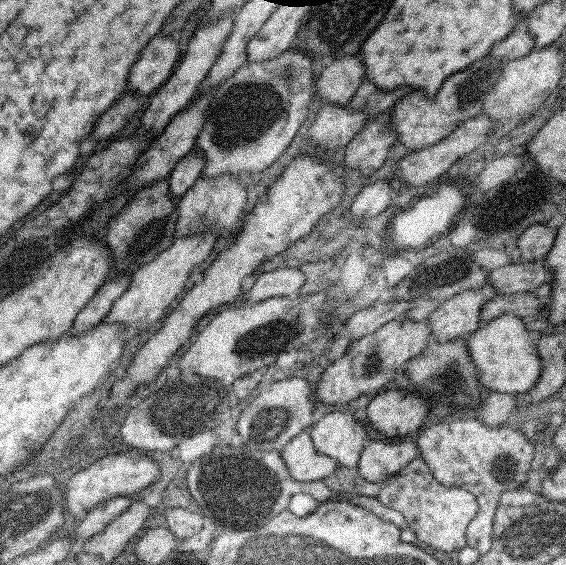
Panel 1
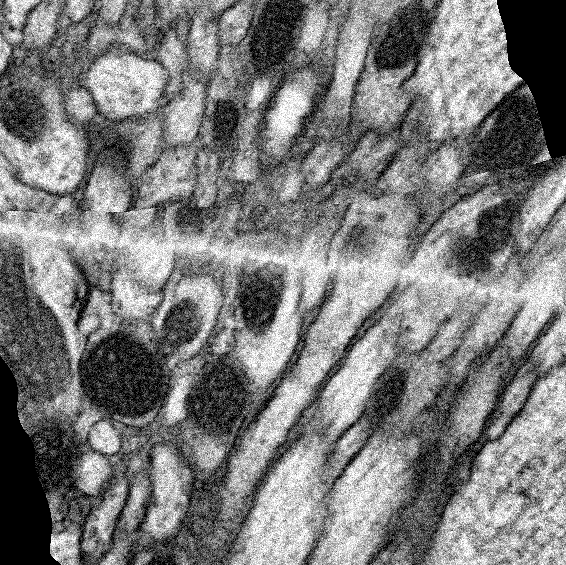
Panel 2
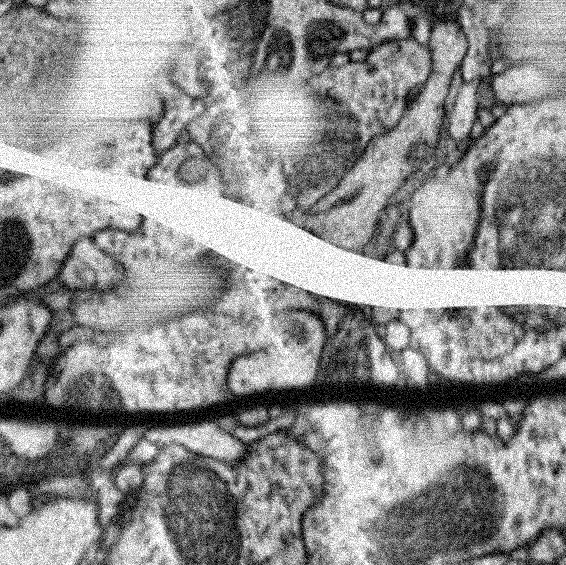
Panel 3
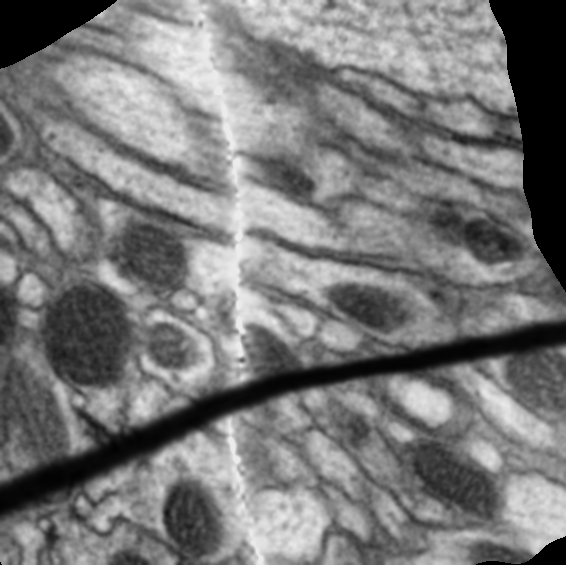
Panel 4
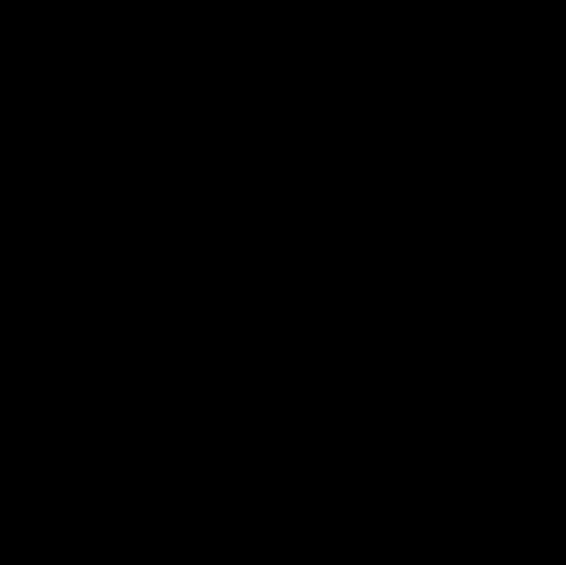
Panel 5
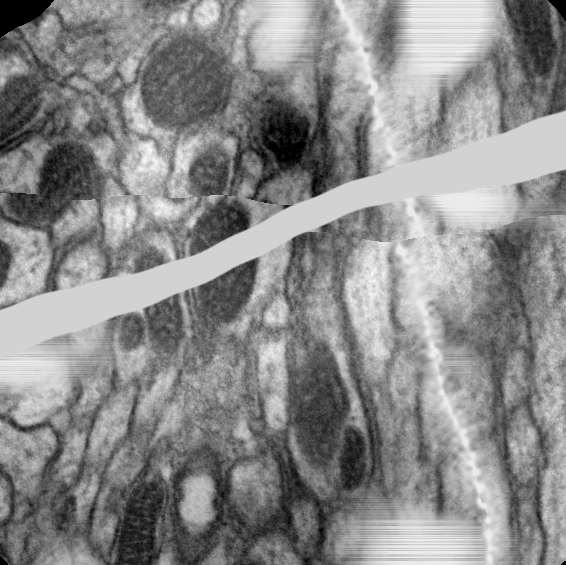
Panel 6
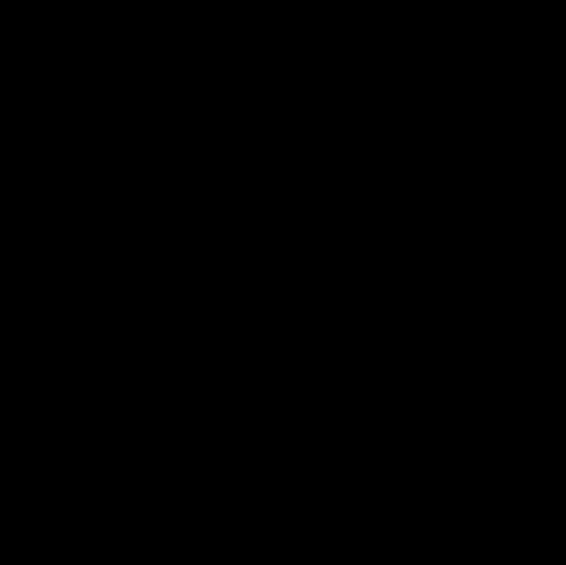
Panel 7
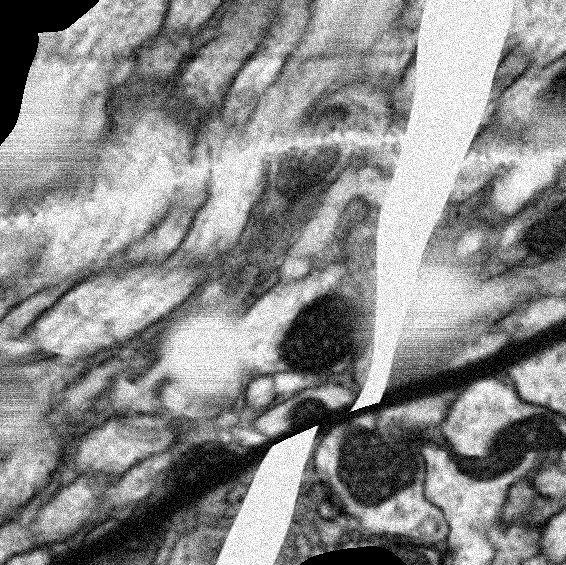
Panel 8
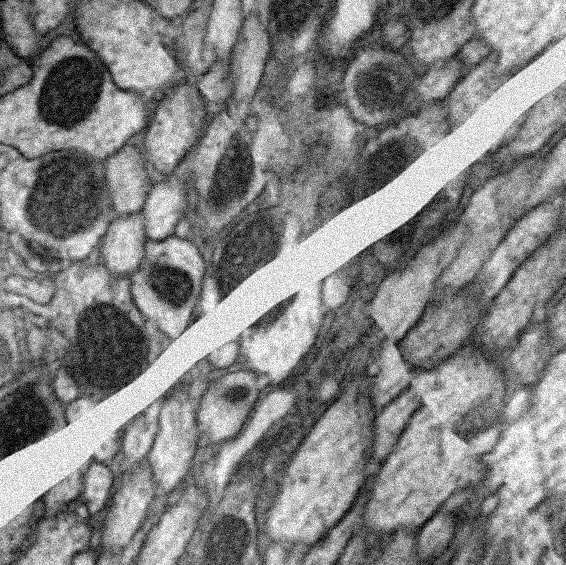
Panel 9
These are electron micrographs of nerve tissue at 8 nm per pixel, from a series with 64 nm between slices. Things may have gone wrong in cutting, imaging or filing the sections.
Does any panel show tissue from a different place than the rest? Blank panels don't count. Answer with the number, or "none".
3

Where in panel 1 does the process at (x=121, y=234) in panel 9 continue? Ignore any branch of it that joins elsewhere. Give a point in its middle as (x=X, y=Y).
(x=304, y=465)

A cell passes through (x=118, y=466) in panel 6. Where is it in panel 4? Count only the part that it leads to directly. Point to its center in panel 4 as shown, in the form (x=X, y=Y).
(x=377, y=460)

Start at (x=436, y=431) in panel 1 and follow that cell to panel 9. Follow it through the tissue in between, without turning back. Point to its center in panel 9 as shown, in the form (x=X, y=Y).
(x=69, y=107)

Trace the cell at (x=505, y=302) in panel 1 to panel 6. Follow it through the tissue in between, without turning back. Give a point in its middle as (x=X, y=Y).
(x=64, y=469)

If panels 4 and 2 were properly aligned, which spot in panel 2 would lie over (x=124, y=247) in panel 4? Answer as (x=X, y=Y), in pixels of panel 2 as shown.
(x=206, y=413)

